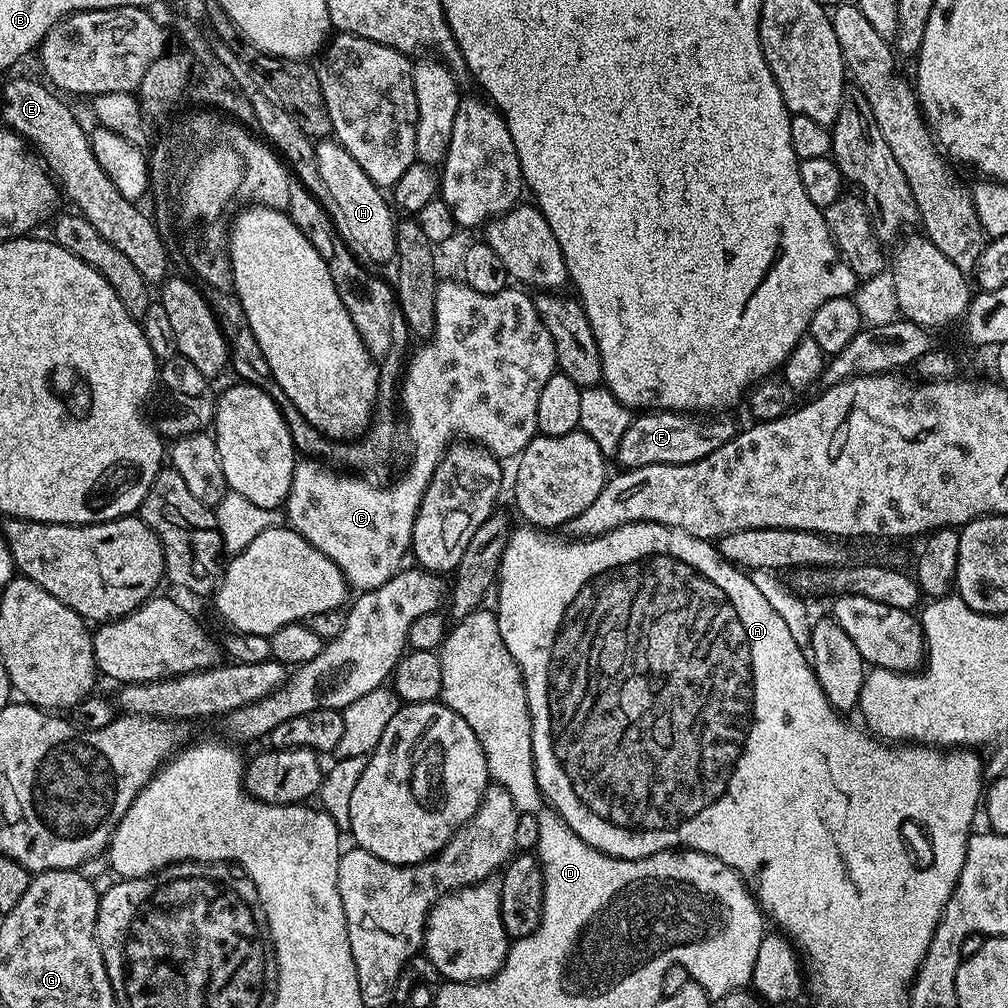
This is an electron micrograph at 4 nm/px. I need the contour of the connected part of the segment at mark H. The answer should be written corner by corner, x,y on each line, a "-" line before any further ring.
324,138
316,144
316,161
318,162
318,174
322,177
322,182
326,185
328,197
336,203
336,211
332,216
333,222
340,234
340,239
345,245
351,246
361,257
369,256
376,264
384,264
393,259
396,254
396,225
397,217
392,217
394,213
393,205
389,197
375,184
370,182
366,170
350,158
350,154
335,138

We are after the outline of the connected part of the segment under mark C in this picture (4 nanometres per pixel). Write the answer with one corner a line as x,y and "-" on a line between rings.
441,279
437,283
434,330
421,343
424,345
407,357
399,382
398,404
402,409
403,427
408,427
408,444
412,447
408,469
389,488
372,488
371,479
356,474
341,474
319,459
304,458
297,463
290,482
286,501
287,523
300,532
310,546
322,550
326,558
333,560
348,580
349,589
357,593
374,590
401,571
405,563
404,555
407,557
412,547
414,518
420,509
424,491
438,462
453,441
463,438
475,442
497,458
519,457
533,436
537,435
538,394
558,371
554,342
531,295
487,296
470,292
467,284
456,280

